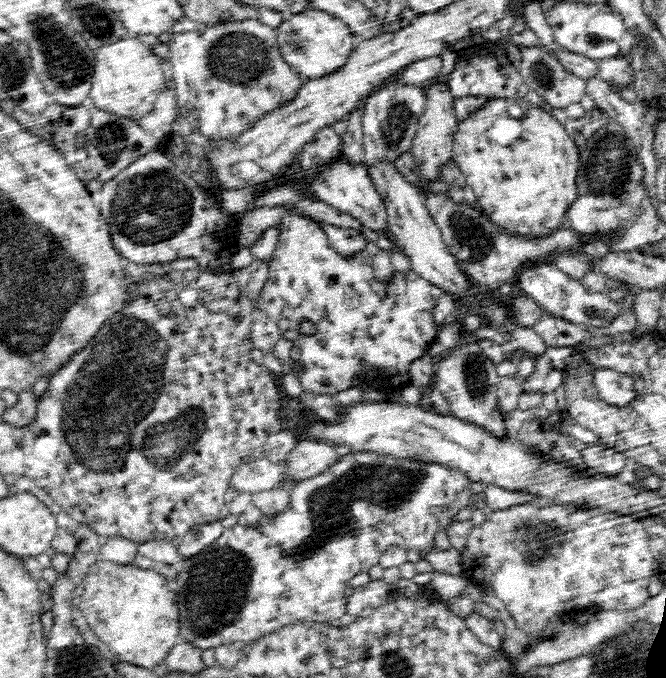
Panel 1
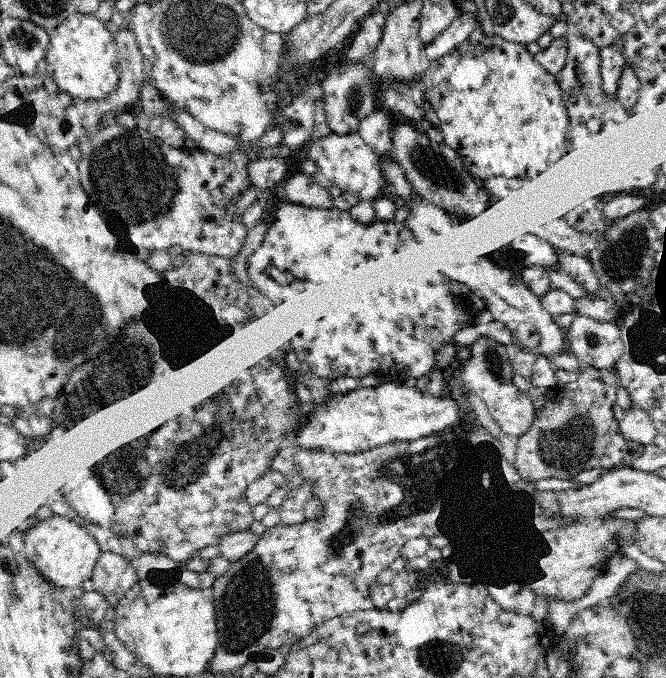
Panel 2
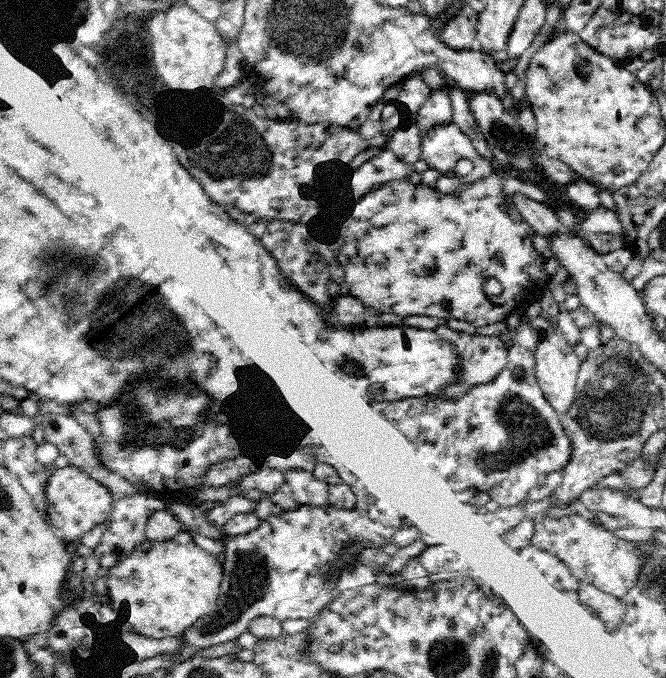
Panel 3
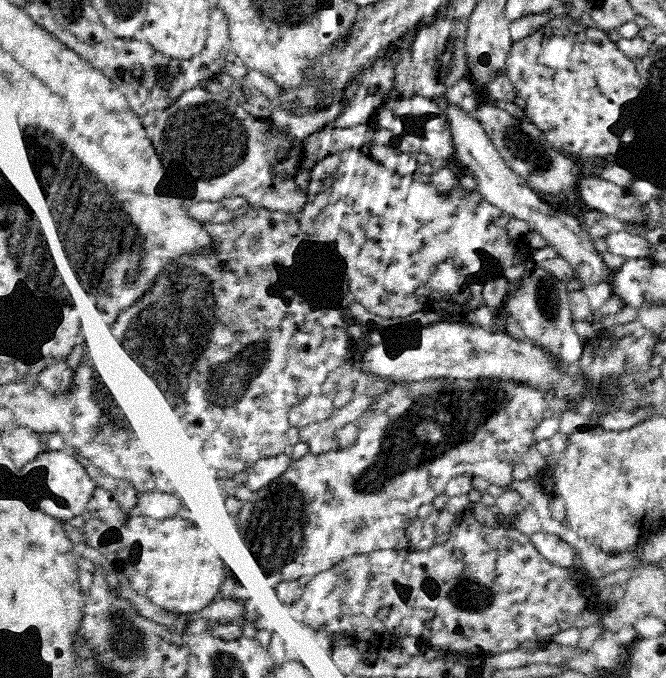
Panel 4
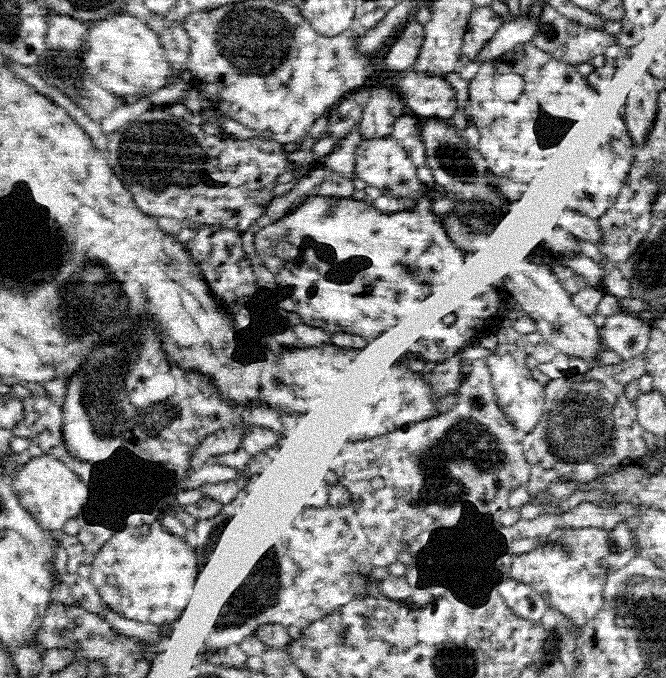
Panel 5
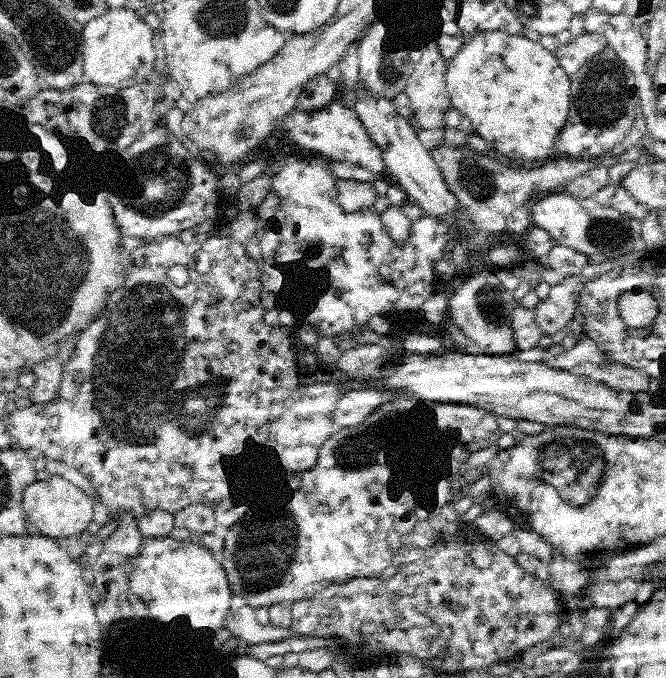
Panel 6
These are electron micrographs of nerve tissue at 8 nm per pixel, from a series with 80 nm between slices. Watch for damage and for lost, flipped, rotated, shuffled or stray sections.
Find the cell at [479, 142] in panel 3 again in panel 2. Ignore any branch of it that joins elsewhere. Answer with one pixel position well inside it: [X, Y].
[377, 131]

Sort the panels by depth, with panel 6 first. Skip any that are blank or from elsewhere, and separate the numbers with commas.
6, 1, 4, 2, 5, 3

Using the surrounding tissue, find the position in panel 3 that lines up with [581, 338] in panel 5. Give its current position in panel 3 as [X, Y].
[616, 301]

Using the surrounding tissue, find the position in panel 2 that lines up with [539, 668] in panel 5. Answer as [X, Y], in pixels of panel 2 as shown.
[531, 665]

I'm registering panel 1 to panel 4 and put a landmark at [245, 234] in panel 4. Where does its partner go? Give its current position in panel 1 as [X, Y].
[193, 297]

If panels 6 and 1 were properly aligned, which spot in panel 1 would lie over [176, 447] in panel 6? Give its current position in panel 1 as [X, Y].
[143, 476]

